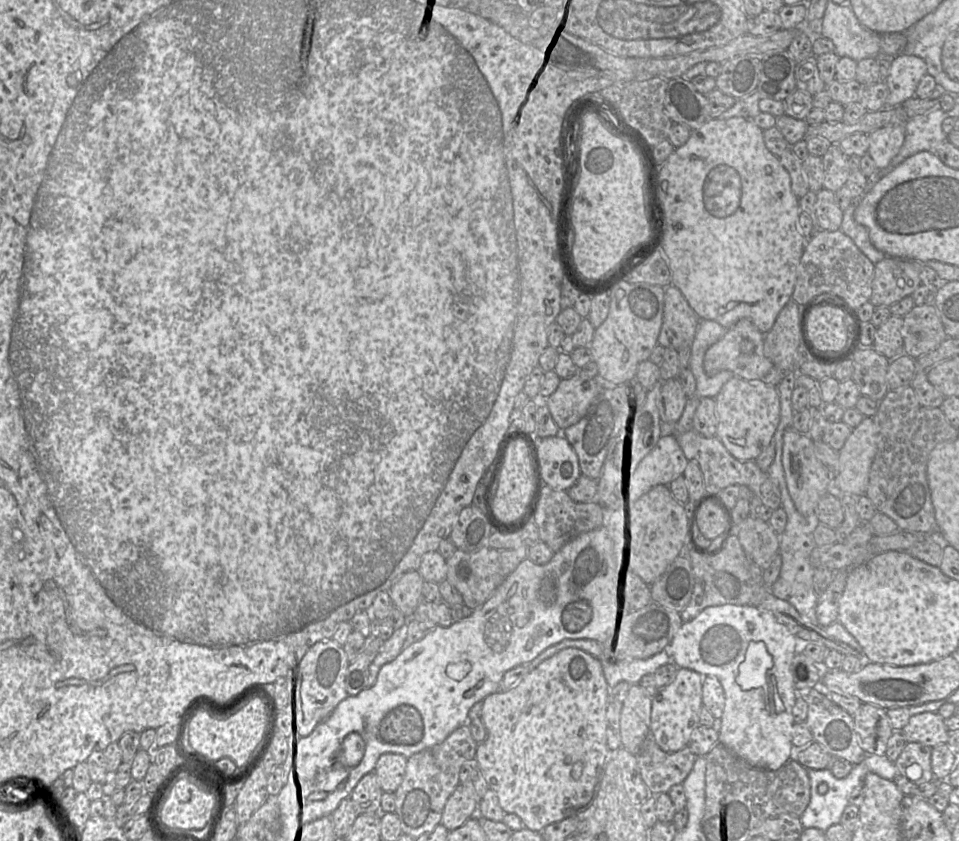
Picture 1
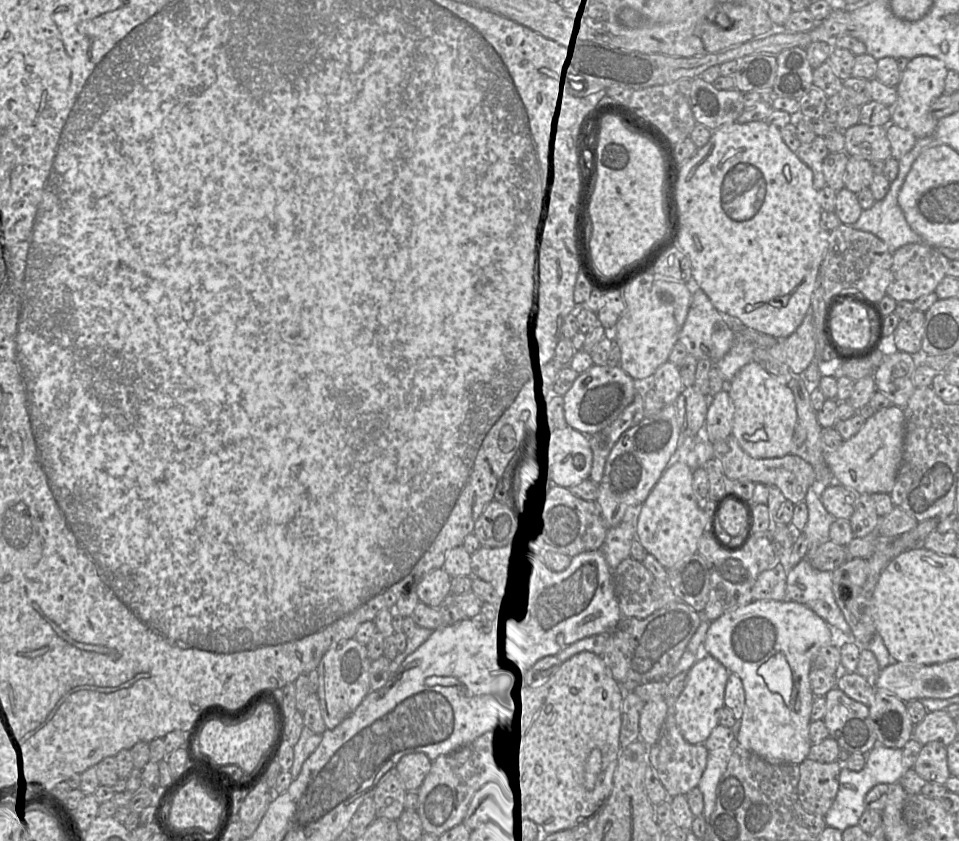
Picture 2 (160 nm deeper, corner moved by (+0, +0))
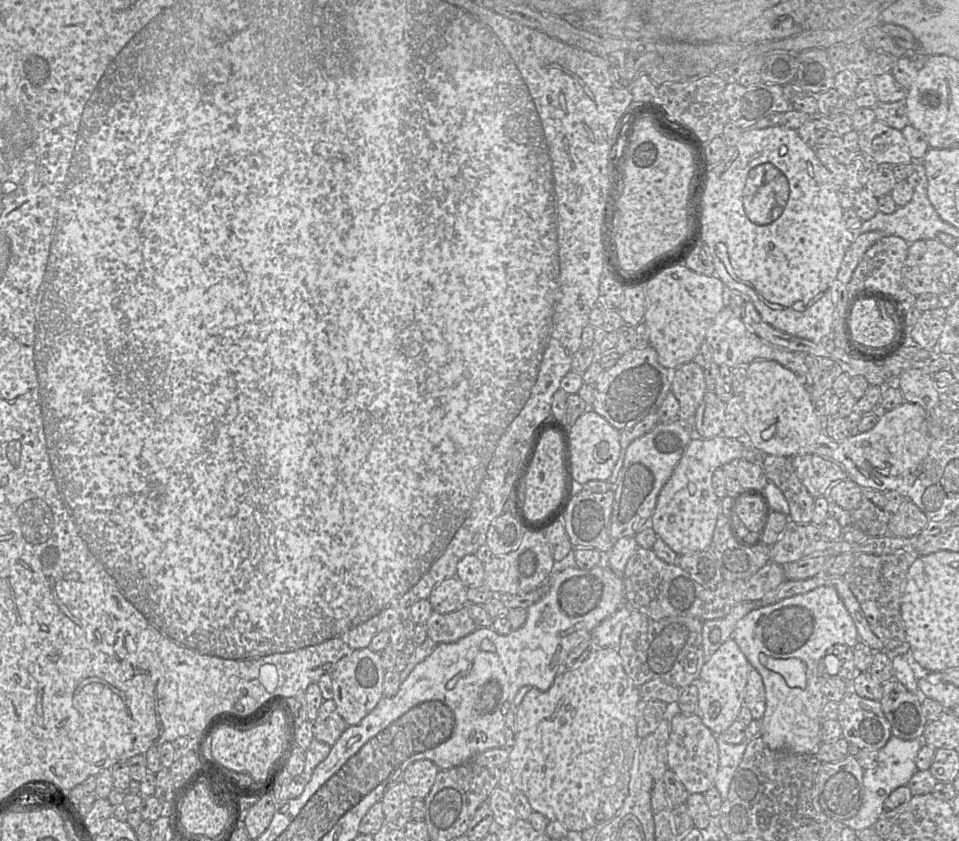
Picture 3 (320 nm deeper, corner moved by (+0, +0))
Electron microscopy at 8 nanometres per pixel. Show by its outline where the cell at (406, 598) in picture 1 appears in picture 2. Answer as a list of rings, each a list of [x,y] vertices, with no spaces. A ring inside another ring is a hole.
[[[440,568],[418,579],[408,592],[416,595],[417,605],[435,608],[448,596],[450,583],[450,577]]]

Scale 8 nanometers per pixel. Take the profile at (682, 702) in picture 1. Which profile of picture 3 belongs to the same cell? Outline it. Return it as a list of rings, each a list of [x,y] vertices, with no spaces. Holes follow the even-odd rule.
[[[730,638],[723,643],[716,652],[708,658],[694,682],[698,689],[698,706],[696,715],[699,715],[702,722],[716,735],[724,732],[733,722],[737,720],[740,709],[744,706],[745,690],[748,682],[749,672],[754,669],[741,651],[737,643]]]

